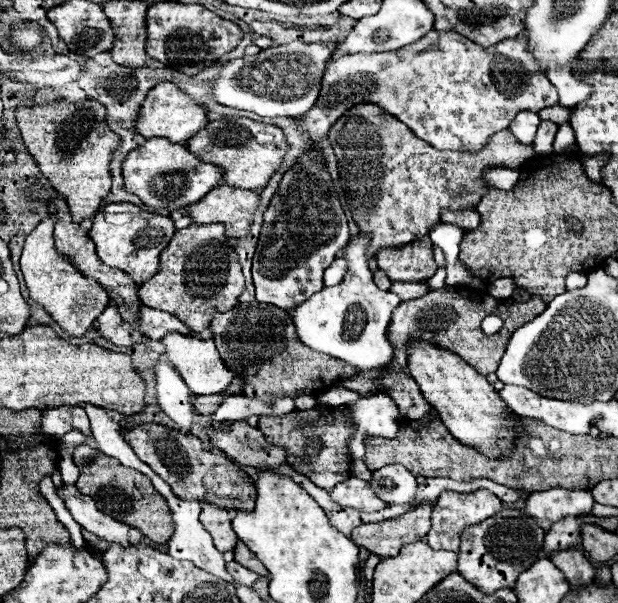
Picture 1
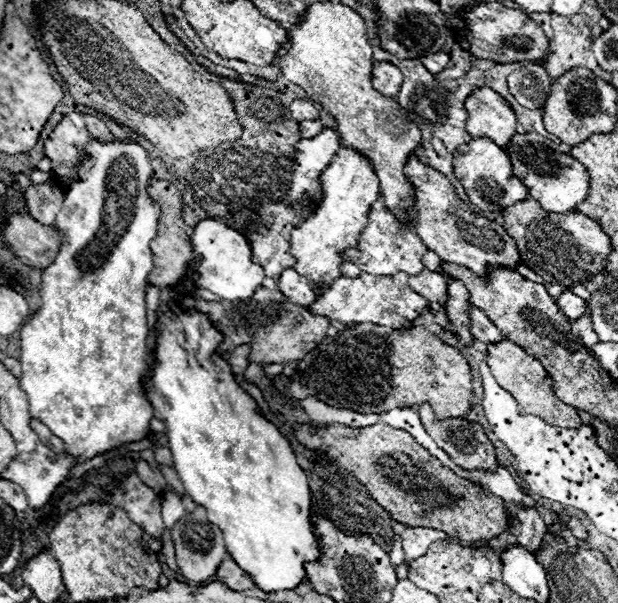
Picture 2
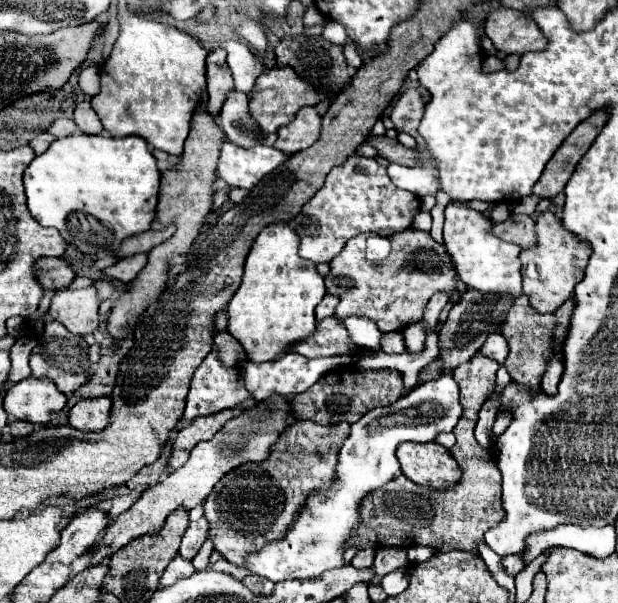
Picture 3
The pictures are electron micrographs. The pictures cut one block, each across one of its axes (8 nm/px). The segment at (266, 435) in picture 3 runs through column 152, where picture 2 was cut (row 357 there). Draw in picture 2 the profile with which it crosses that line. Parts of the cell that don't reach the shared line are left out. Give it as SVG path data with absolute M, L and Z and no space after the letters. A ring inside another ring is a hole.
M510 340L488 344L486 364L490 366L490 372L496 378L496 382L502 388L506 388L518 400L518 410L522 414L540 416L548 424L564 426L564 428L578 428L582 424L582 420L576 414L576 410L556 398L556 394L552 392L552 382L548 380L546 370L542 368L542 364L536 358L528 356L526 352L522 352L522 348L518 344L512 344Z

